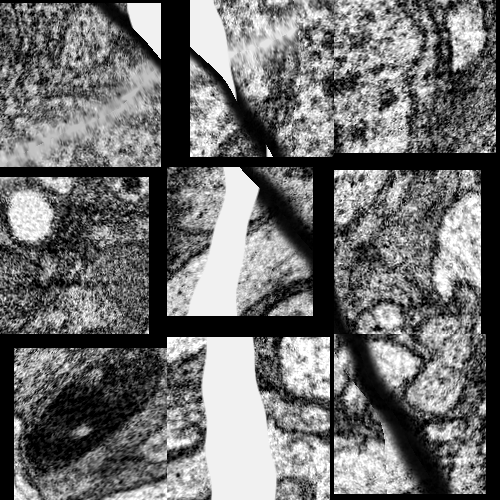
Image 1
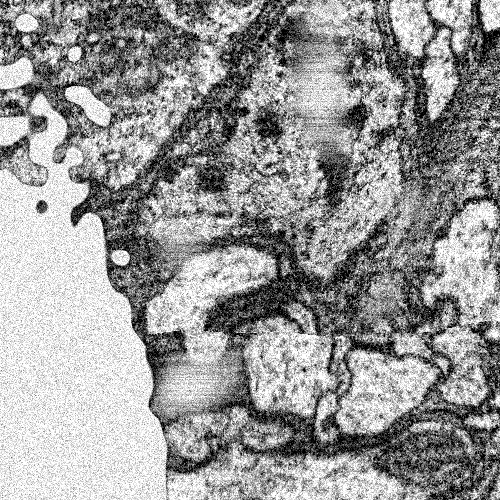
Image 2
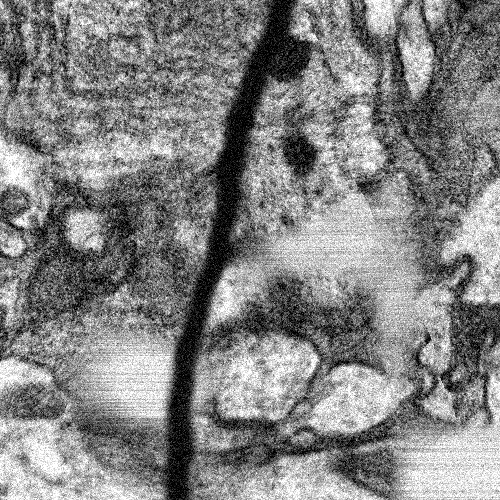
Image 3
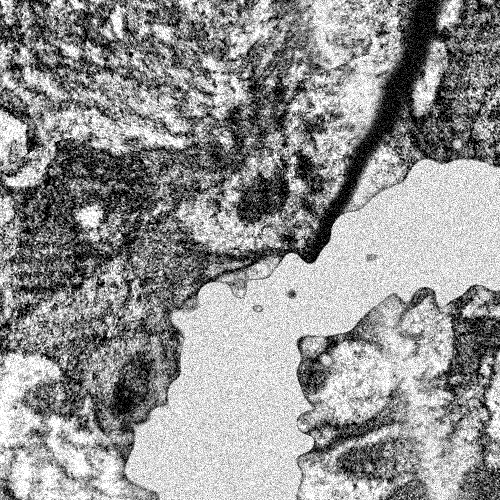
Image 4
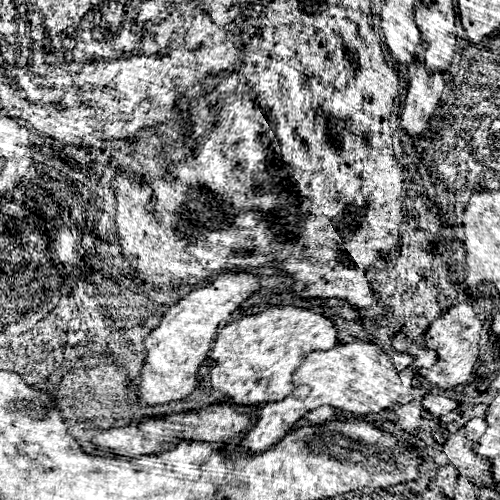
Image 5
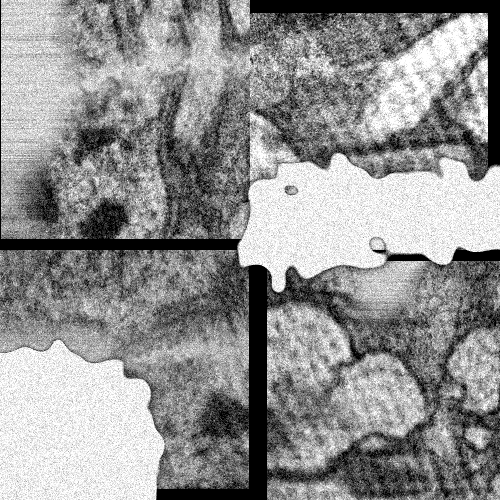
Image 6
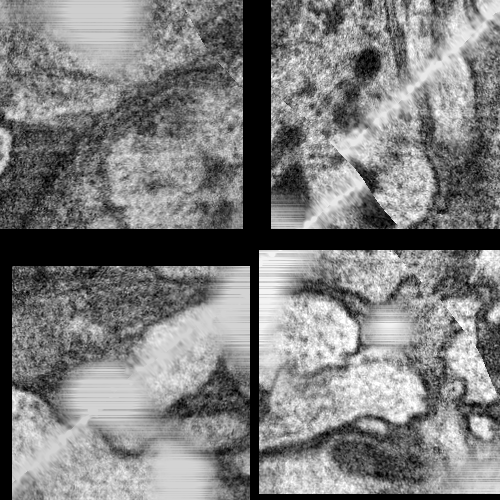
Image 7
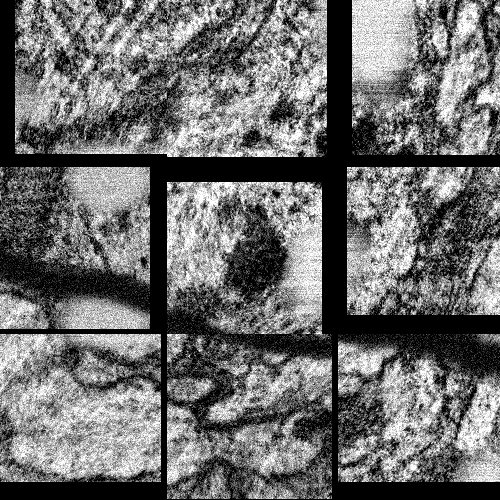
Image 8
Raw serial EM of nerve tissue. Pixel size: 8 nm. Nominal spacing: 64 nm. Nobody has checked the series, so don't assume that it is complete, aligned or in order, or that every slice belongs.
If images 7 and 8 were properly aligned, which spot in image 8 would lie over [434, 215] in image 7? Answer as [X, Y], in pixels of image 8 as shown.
[416, 263]

